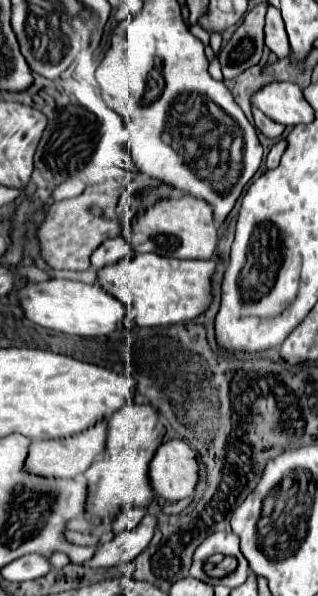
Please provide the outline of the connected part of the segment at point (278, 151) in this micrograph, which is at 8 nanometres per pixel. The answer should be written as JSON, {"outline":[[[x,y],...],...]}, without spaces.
{"outline":[[[280,138],[280,140],[272,146],[272,150],[270,150],[270,154],[268,154],[268,160],[266,160],[266,164],[268,164],[270,170],[280,164],[280,158],[282,158],[282,154],[284,154],[286,148],[288,148],[288,142],[286,142],[284,138]]]}

